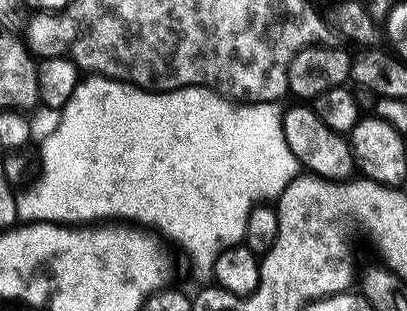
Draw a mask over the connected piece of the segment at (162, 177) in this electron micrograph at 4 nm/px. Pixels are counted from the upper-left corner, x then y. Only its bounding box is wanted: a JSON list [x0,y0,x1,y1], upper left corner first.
[17,75,302,275]

